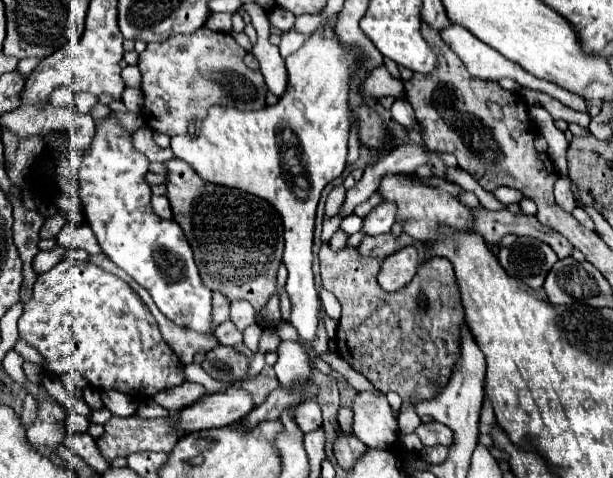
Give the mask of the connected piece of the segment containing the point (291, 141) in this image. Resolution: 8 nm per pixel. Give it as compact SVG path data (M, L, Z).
M325 20L307 40L305 44L291 54L285 64L289 72L289 84L287 92L279 98L275 106L265 106L255 112L241 112L237 108L227 108L227 106L213 106L207 110L207 116L201 120L199 130L195 134L183 134L183 136L173 136L171 138L171 150L177 158L193 166L205 182L245 190L249 194L255 194L259 198L265 198L271 202L285 226L285 254L283 254L283 264L287 266L289 278L287 278L287 294L291 300L291 316L289 324L297 328L299 336L303 342L281 342L279 344L279 360L273 366L279 386L297 392L301 400L313 400L319 394L319 384L313 378L313 368L311 368L311 356L307 354L307 344L311 346L315 336L317 336L317 324L319 324L319 296L315 290L315 280L313 280L313 232L315 232L315 210L317 202L321 196L321 190L339 178L347 166L347 140L349 140L349 130L351 130L351 106L349 106L349 90L351 90L351 78L355 72L361 70L363 66L363 50L351 44L343 44L335 30L333 36L325 36L329 26L329 20Z

